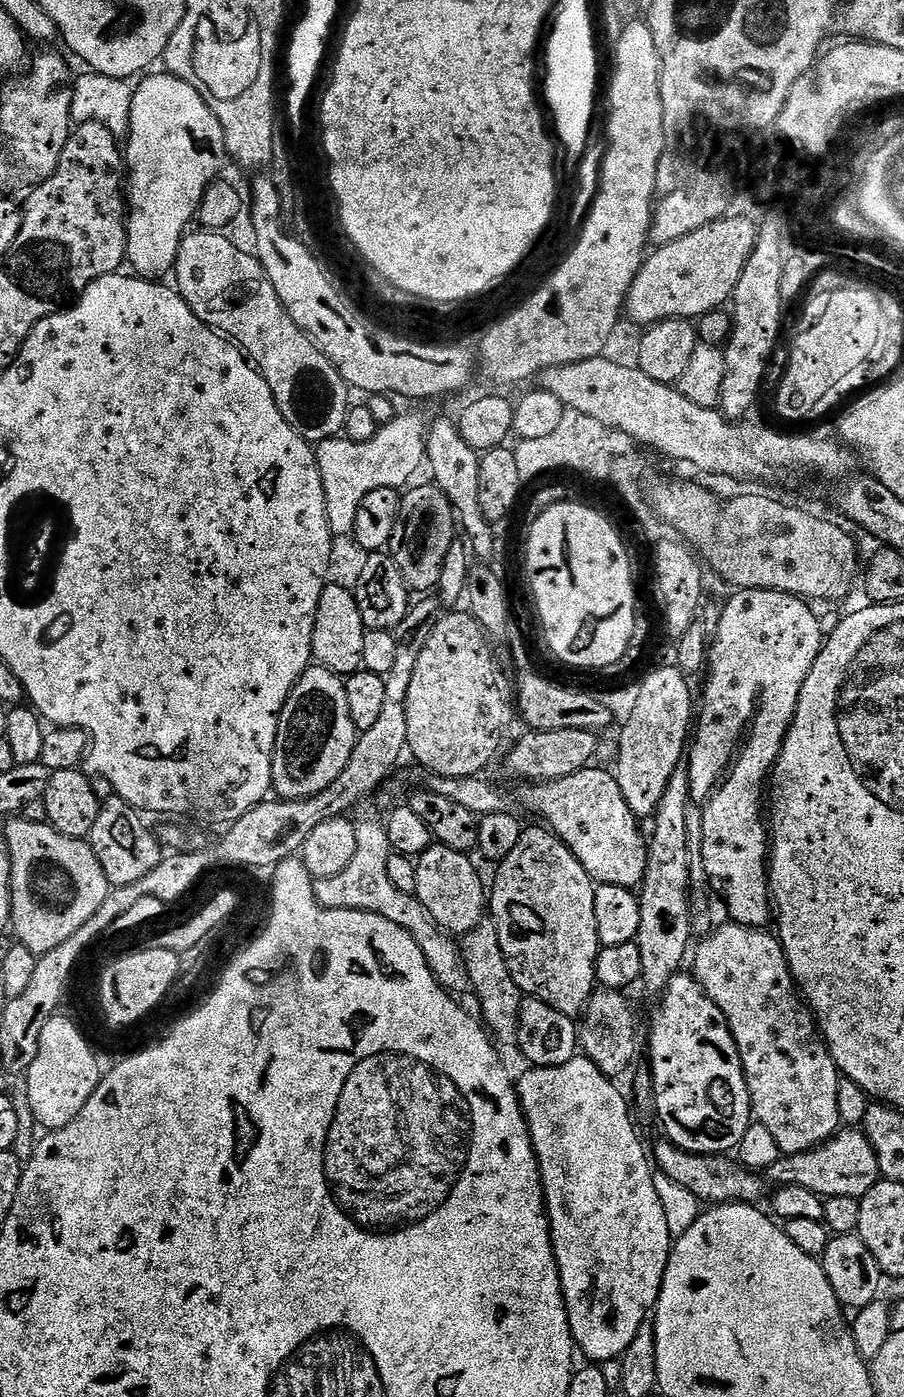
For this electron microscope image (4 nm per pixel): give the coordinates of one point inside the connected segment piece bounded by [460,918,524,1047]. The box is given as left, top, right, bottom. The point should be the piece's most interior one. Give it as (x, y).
(499, 998)

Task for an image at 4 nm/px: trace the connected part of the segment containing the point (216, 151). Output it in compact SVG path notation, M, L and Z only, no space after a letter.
M163 74L164 76L148 76L135 85L132 93L132 105L130 106L130 126L126 137L126 200L130 207L126 212L126 223L128 225L128 259L127 263L132 264L131 271L141 278L164 278L164 275L171 273L176 266L176 252L180 248L180 242L184 239L189 231L190 225L193 223L194 217L197 215L203 195L213 181L221 175L220 172L224 168L224 160L229 159L228 147L224 144L224 131L222 130L222 122L218 122L218 118L214 118L214 110L210 110L210 106L202 98L202 94L198 94L198 90L194 90L194 86L190 86L190 82L179 80L171 74Z

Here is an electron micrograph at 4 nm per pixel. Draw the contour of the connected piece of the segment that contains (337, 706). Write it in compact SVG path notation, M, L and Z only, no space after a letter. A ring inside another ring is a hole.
M310 666L286 698L272 755L272 792L281 800L305 800L330 786L354 750L358 733L346 706L345 677Z

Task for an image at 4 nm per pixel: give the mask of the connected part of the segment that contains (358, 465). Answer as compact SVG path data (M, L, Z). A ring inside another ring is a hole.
M408 412L405 416L404 413L397 414L366 442L333 438L315 445L318 470L322 474L322 490L326 494L326 518L333 537L351 537L356 511L366 494L383 488L403 489L409 483L407 480L419 468L425 467L424 451L429 427L429 421L424 421L422 413Z

